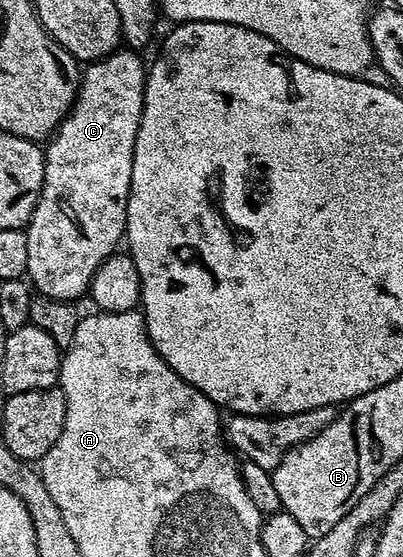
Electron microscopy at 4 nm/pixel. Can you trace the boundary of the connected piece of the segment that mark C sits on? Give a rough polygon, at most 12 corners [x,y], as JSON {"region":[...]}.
{"region":[[146,65],[83,70],[44,149],[26,277],[79,302],[125,240]]}

